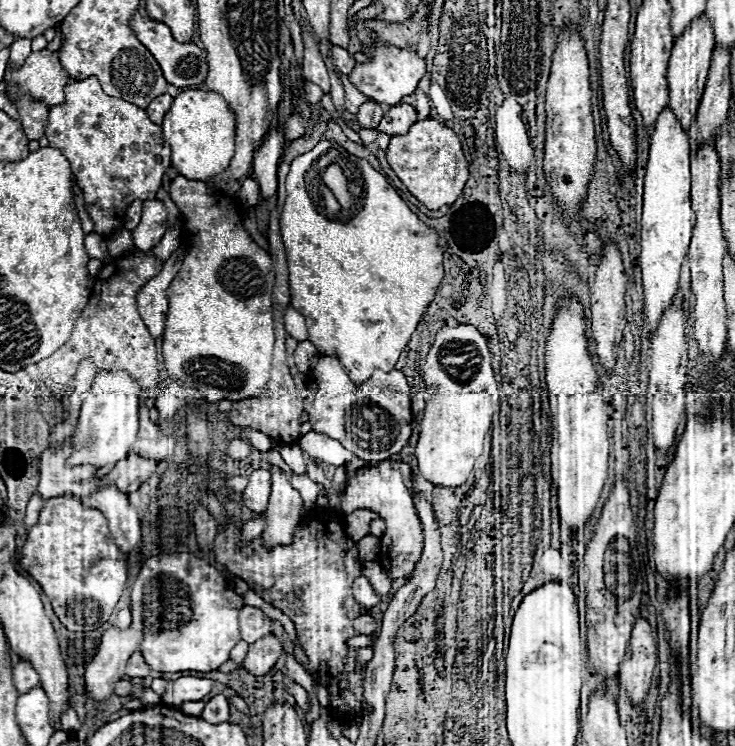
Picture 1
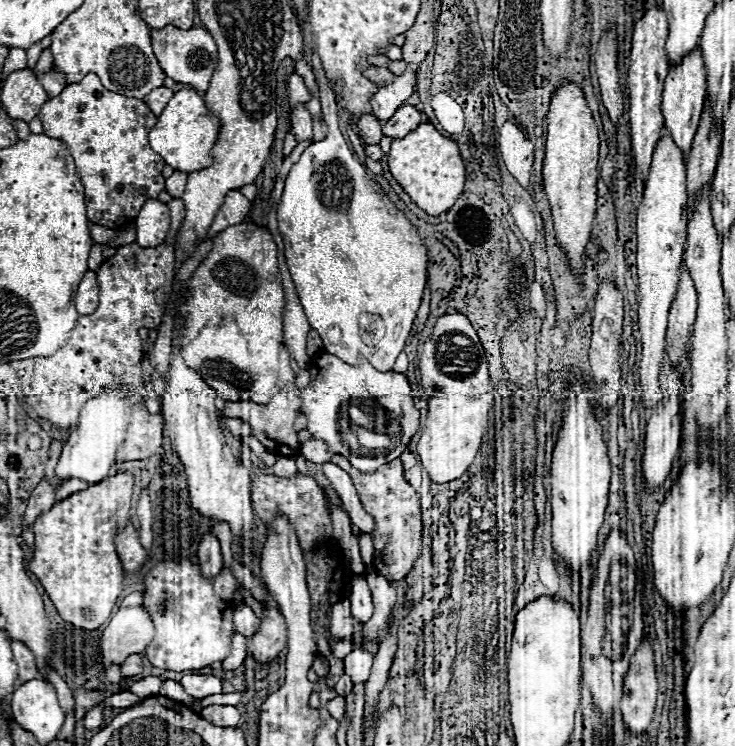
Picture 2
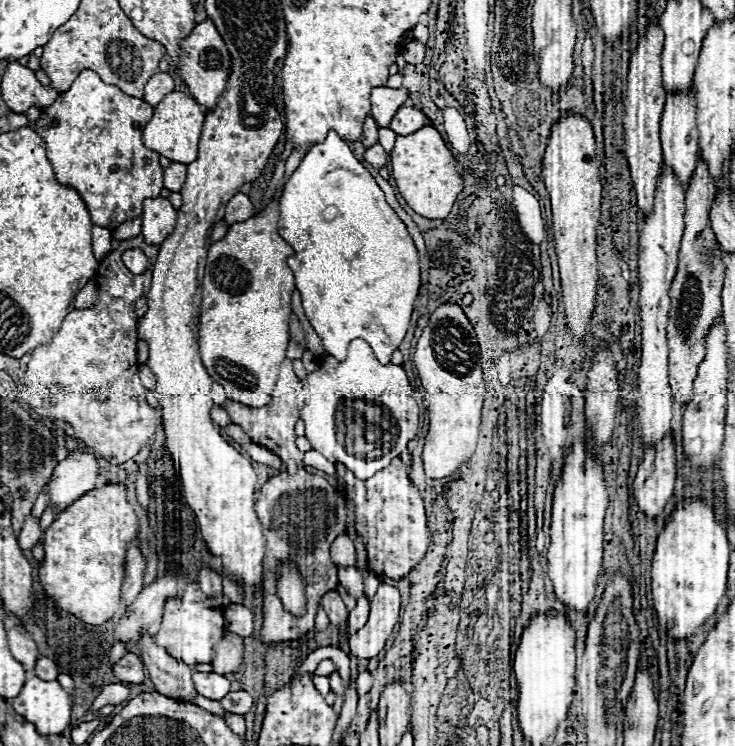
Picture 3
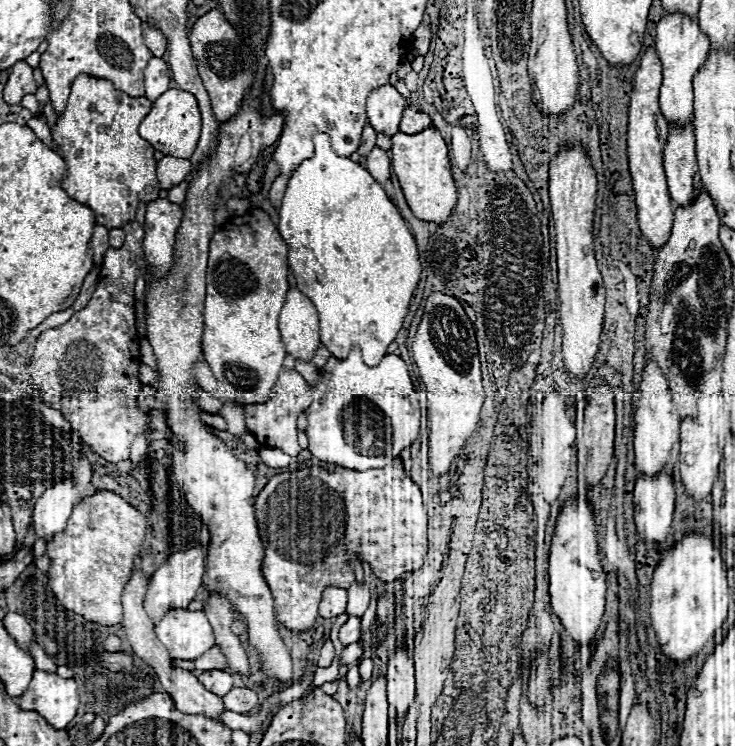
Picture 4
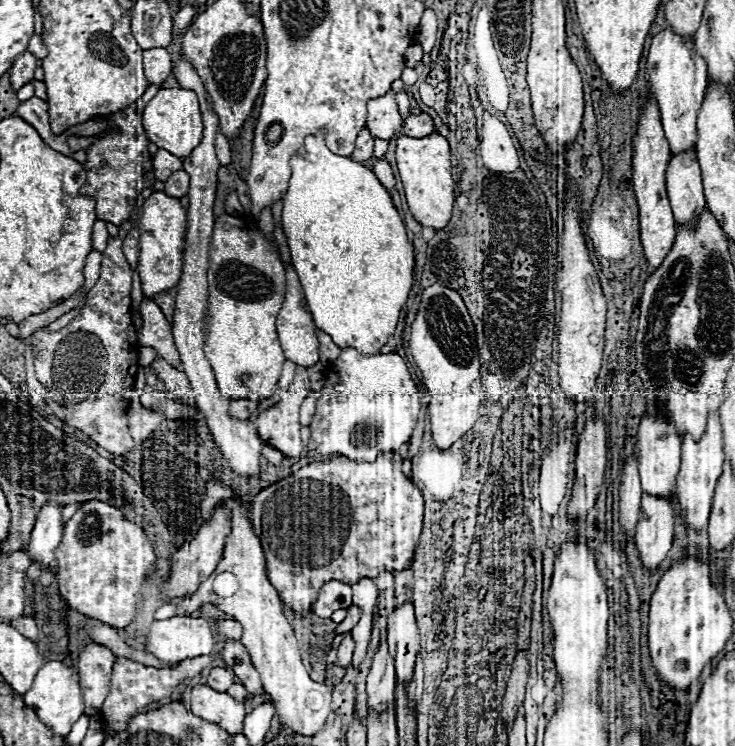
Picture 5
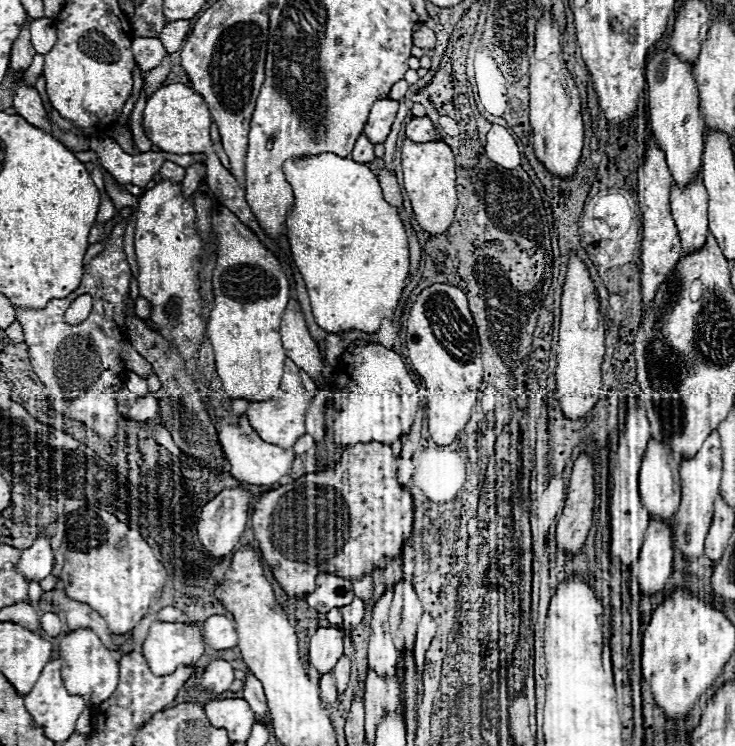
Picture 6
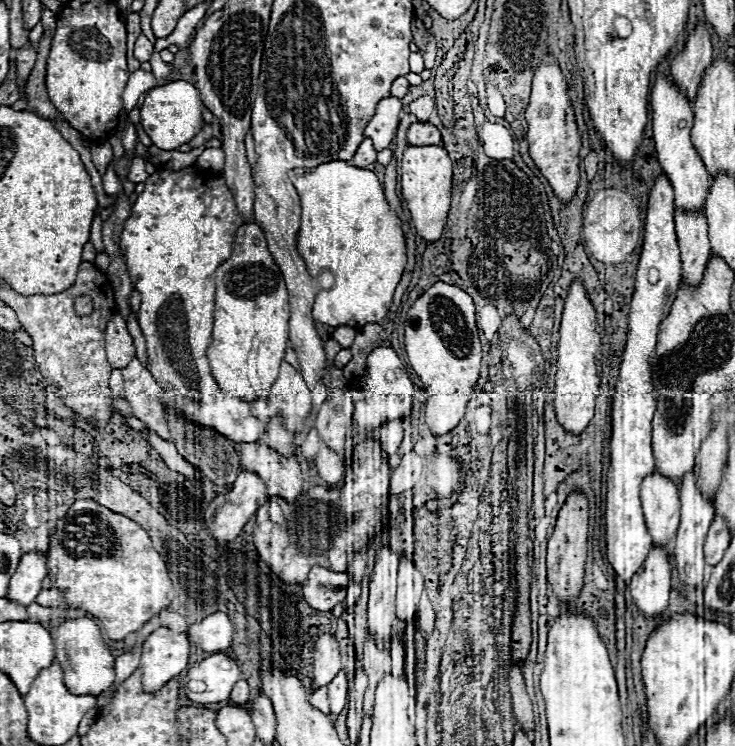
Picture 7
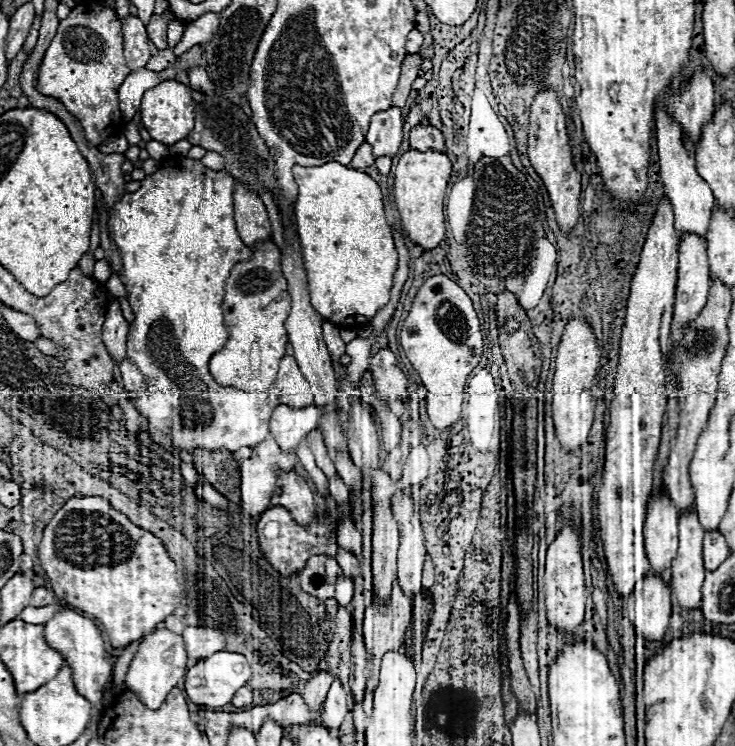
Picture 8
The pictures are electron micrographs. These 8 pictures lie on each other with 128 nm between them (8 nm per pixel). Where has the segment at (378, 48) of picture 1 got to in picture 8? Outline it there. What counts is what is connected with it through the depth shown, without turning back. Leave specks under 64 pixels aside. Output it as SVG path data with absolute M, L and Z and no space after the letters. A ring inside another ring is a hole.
M398 106L376 112L370 120L370 130L366 132L366 142L372 144L374 156L394 156L402 142L404 118Z

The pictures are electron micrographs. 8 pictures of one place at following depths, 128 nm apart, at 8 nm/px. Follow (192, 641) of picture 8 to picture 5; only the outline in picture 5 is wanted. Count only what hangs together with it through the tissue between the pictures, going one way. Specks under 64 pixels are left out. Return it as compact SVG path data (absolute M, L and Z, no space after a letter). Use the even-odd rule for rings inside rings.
M230 618L222 620L218 628L220 628L220 632L222 632L222 636L224 636L224 638L238 640L238 638L242 636L242 626L240 626L236 620L230 620Z

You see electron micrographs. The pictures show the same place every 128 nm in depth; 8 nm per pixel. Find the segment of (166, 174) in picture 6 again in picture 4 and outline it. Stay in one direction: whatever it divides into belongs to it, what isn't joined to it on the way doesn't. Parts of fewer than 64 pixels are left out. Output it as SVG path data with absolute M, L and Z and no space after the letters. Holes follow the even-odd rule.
M184 180L184 182L180 182L178 186L170 188L170 190L168 190L168 200L170 200L170 202L176 202L176 204L182 204L184 198L186 198L186 188L188 188L188 180Z

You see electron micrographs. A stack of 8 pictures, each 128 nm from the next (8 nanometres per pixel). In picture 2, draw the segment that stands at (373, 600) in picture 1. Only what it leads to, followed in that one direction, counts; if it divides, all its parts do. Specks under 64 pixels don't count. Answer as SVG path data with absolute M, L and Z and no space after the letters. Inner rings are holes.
M354 576L354 580L352 580L350 602L352 602L352 614L354 614L360 622L370 620L370 616L372 616L372 612L374 612L374 604L372 604L370 588L368 588L368 584L366 584L366 580L364 580L362 576Z

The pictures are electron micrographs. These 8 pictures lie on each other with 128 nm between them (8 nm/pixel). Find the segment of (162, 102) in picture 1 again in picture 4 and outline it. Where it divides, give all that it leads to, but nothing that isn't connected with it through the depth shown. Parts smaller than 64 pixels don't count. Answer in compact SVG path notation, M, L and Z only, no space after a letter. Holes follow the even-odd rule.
M152 58L144 70L144 86L146 86L146 98L152 102L162 96L168 90L168 84L172 80L172 74L168 70L168 64L160 58Z

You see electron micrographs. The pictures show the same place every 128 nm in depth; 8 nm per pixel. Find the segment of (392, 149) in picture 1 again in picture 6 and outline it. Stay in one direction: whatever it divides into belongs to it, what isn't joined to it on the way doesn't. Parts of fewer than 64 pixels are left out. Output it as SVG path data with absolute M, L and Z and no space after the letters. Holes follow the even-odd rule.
M404 140L402 144L402 170L404 170L404 188L412 202L416 222L422 230L432 236L442 234L454 220L456 210L456 176L454 176L454 154L450 146L442 140L436 142L412 142Z

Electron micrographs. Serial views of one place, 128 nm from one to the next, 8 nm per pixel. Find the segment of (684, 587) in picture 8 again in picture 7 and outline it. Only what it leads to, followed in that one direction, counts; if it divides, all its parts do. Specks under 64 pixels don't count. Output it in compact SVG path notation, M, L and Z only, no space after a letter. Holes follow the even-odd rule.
M694 468L694 472L686 474L682 478L682 486L680 486L680 500L682 500L682 510L680 510L680 522L678 532L676 532L676 548L674 548L674 566L678 568L680 580L688 586L698 586L702 584L702 574L704 574L704 540L708 534L708 526L714 520L714 502L708 500L700 488L698 488L698 468Z

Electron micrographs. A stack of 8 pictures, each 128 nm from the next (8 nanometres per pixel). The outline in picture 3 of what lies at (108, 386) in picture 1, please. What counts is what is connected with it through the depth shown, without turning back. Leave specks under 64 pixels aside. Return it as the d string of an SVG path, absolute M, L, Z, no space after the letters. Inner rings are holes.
M70 450L64 462L58 462L50 480L50 504L68 508L76 498L94 490L100 478L98 456L84 450Z

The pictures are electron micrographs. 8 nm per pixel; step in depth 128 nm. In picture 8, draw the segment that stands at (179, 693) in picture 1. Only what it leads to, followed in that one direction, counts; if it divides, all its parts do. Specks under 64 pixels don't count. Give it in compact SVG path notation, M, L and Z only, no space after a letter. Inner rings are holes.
M216 652L210 658L198 660L192 668L186 670L184 678L184 692L194 704L204 704L204 706L224 706L230 704L232 696L240 686L244 686L250 680L250 666L242 654L234 652Z

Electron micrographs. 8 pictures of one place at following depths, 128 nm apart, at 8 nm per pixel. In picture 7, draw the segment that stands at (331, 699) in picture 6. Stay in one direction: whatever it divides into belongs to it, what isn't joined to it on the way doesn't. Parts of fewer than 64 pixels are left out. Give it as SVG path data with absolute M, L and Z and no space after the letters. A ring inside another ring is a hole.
M321 687L310 696L310 702L316 706L319 710L322 710L324 714L330 712L329 702L328 702L328 687Z

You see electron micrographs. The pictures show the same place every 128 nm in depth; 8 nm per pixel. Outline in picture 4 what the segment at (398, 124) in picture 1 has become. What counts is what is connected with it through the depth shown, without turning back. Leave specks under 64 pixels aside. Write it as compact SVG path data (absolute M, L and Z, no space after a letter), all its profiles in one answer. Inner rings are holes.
M406 108L404 114L402 114L402 120L400 120L400 132L404 134L418 134L426 128L432 126L432 120L428 114L424 112L416 112L416 110L410 110Z

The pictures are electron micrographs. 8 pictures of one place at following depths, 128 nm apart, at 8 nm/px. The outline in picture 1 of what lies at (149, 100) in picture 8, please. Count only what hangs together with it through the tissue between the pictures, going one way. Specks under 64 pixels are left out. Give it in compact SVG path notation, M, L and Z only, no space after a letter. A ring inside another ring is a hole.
M186 90L174 98L172 108L164 116L162 138L170 144L172 166L178 168L182 176L208 182L230 166L234 156L236 116L220 94L210 90Z

